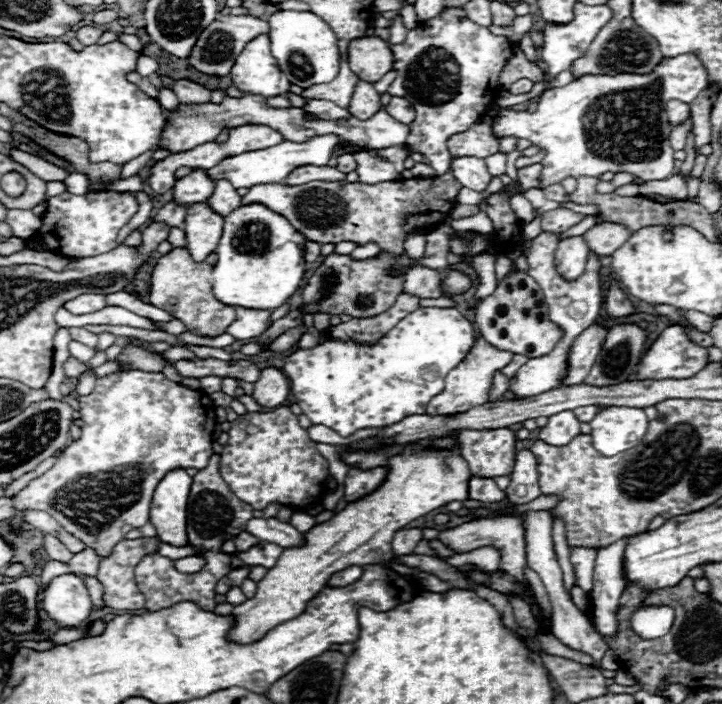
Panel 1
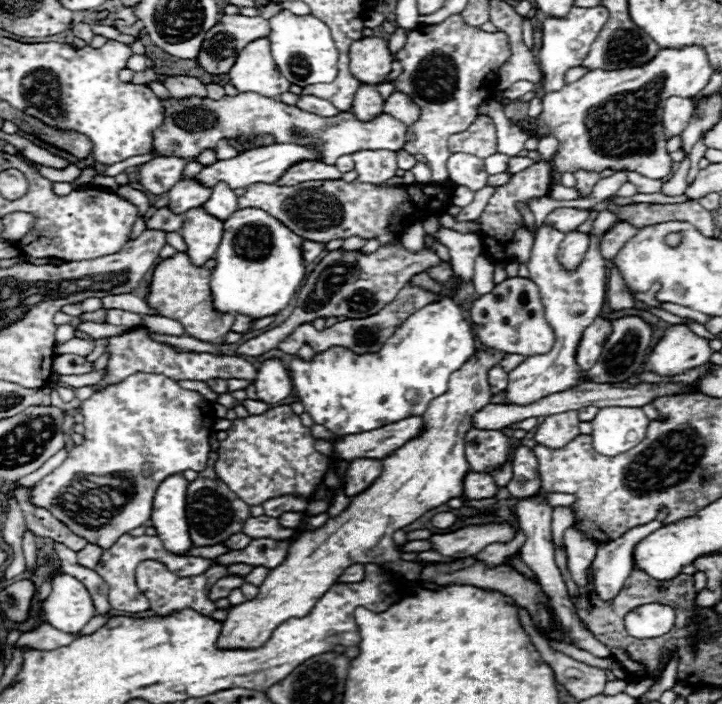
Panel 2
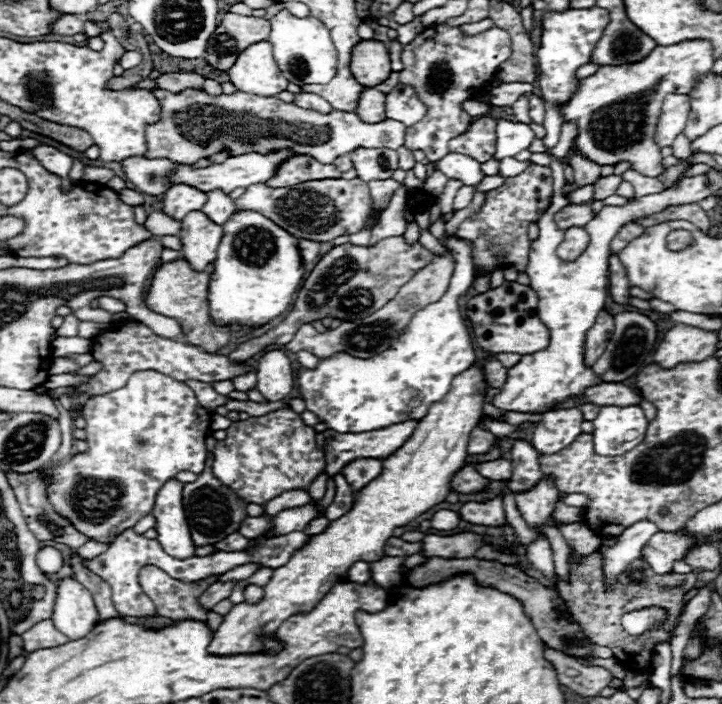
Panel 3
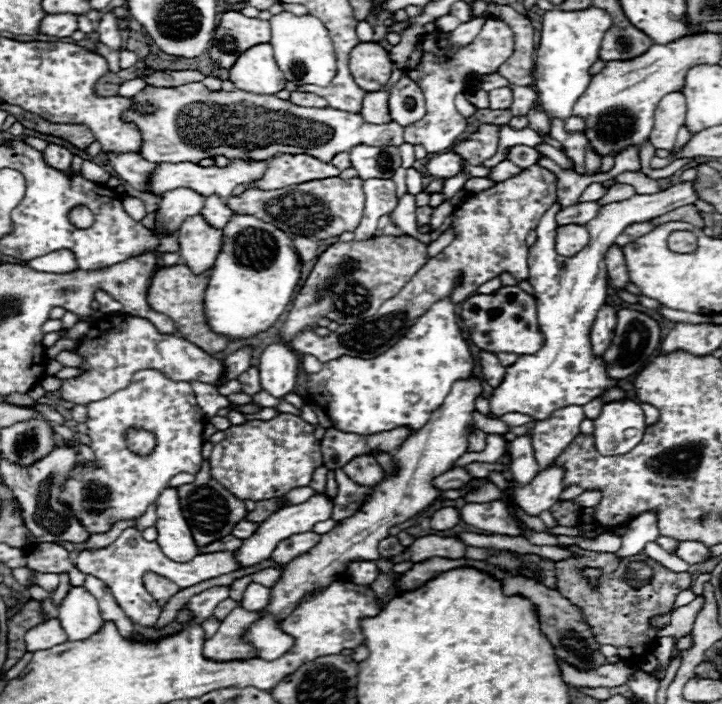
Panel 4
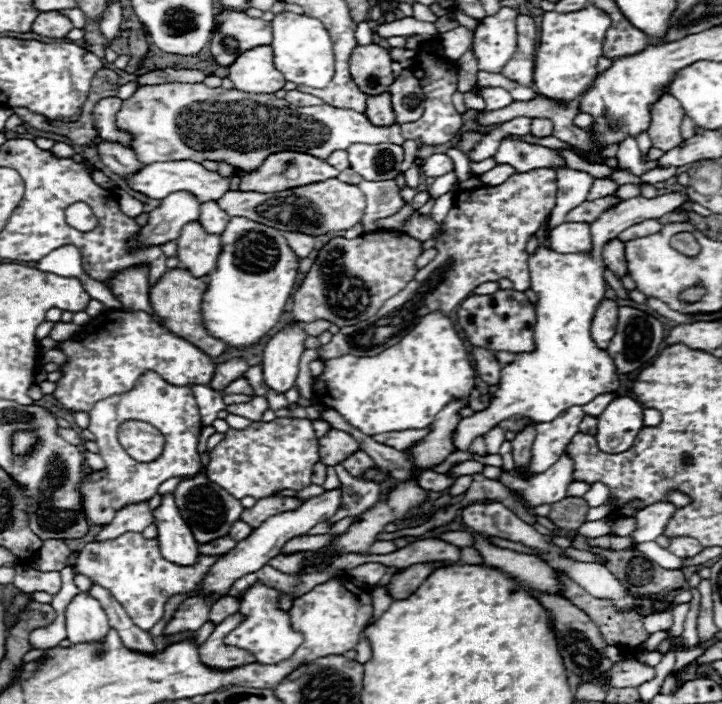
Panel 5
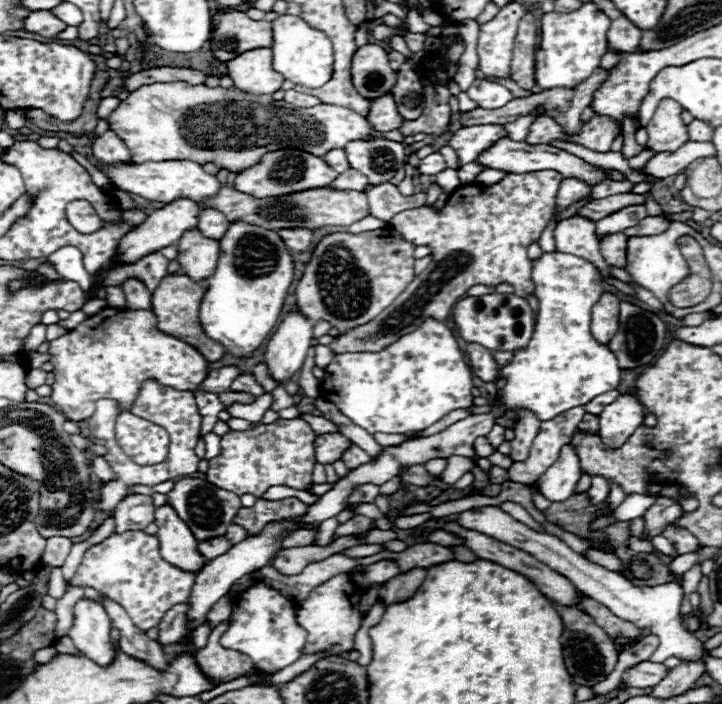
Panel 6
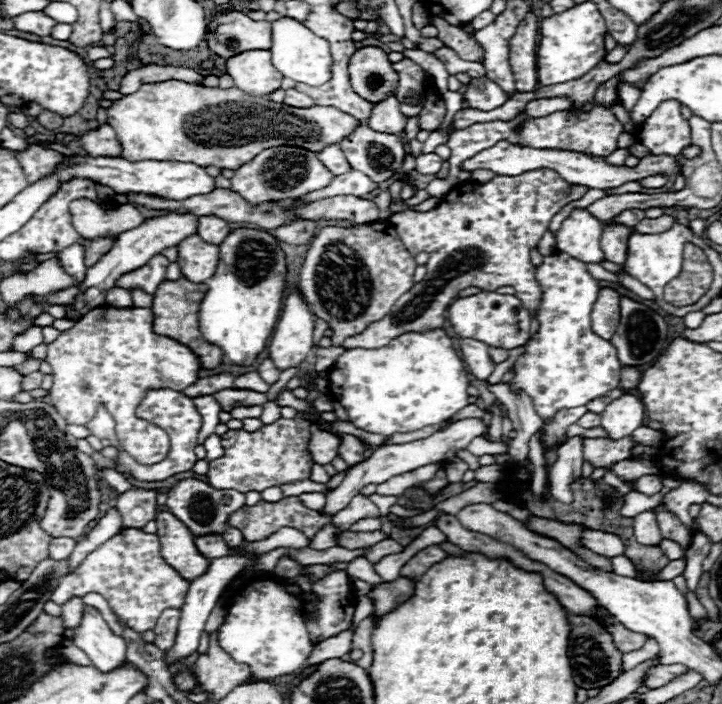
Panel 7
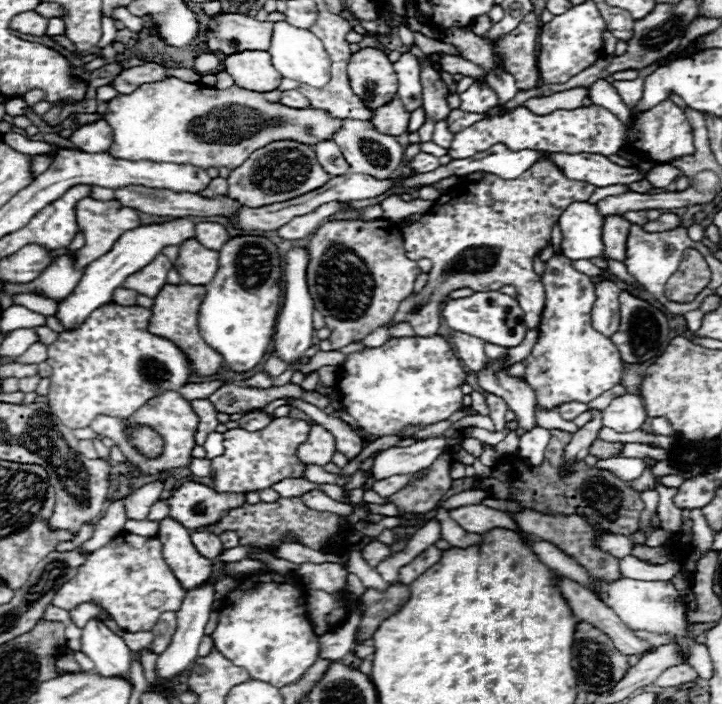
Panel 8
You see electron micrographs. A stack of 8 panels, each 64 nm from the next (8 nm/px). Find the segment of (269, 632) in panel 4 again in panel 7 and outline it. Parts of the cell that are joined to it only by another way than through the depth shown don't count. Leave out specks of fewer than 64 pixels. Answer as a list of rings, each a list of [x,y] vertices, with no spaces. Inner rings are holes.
[[[274,580],[252,582],[242,592],[238,592],[234,596],[234,602],[228,606],[226,620],[218,628],[220,648],[226,650],[228,654],[232,654],[232,658],[236,658],[236,662],[248,664],[252,670],[252,676],[256,676],[256,678],[276,678],[280,674],[294,672],[304,664],[304,660],[312,652],[310,634],[306,630],[306,624],[302,622],[302,612],[304,612],[304,602],[298,600],[296,596],[288,594],[282,584],[278,584]]]

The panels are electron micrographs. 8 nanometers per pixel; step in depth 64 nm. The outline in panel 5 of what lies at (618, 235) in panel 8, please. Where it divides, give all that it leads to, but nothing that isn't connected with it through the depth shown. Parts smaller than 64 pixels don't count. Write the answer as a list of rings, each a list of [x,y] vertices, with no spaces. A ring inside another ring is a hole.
[[[612,240],[604,246],[602,250],[602,258],[604,258],[604,264],[608,266],[608,270],[612,270],[618,278],[626,276],[626,258],[624,258],[624,242],[620,240]]]

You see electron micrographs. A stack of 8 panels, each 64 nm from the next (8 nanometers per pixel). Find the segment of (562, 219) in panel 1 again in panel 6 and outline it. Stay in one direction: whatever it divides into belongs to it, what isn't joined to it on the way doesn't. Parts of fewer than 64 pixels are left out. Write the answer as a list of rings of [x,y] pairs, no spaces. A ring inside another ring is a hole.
[[[616,194],[616,196],[608,196],[608,198],[602,198],[602,200],[592,200],[588,202],[584,208],[580,208],[576,212],[576,216],[584,216],[584,218],[590,218],[590,220],[600,220],[624,206],[632,206],[632,204],[642,204],[644,202],[644,196],[642,194]]]

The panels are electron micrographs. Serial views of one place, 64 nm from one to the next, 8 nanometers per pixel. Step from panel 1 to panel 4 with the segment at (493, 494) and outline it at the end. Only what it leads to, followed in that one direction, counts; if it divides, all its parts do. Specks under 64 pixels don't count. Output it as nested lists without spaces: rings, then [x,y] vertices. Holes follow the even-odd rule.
[[[464,466],[452,468],[448,474],[442,474],[434,480],[434,486],[440,490],[454,490],[454,488],[468,488],[474,482],[474,478],[466,472]]]

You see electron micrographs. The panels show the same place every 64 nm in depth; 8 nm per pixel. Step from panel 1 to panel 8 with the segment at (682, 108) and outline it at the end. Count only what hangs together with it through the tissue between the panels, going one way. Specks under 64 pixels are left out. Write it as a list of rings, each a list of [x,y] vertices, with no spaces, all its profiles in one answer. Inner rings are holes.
[[[664,100],[656,108],[648,112],[640,112],[634,124],[622,124],[610,110],[602,106],[588,106],[588,108],[574,108],[574,110],[554,110],[546,116],[536,116],[528,108],[520,106],[510,114],[500,116],[498,108],[488,112],[490,118],[484,118],[472,124],[468,130],[462,130],[454,136],[450,144],[450,158],[470,158],[478,152],[488,150],[494,144],[506,144],[510,150],[544,150],[544,152],[568,152],[568,154],[602,154],[610,156],[618,150],[630,148],[644,160],[660,160],[670,162],[678,156],[692,156],[692,128],[684,116],[684,112],[672,102]]]

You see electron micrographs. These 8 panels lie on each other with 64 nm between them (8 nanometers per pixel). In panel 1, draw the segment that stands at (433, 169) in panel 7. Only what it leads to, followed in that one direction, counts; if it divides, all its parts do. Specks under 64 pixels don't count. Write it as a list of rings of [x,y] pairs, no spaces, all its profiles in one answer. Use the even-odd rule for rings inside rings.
[[[456,158],[456,162],[452,162],[452,170],[462,186],[478,192],[484,192],[492,180],[482,158]]]

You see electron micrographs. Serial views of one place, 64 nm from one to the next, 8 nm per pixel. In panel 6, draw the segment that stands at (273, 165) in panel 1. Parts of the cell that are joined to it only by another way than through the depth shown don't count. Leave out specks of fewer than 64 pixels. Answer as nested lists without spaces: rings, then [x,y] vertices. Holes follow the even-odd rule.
[[[166,160],[166,162],[144,162],[144,164],[120,164],[120,166],[106,166],[100,164],[100,170],[112,180],[112,184],[118,190],[124,192],[134,192],[142,198],[148,200],[158,200],[158,202],[172,202],[174,198],[192,198],[196,202],[202,202],[206,198],[214,198],[222,184],[214,174],[204,172],[204,168],[196,162],[190,160]]]

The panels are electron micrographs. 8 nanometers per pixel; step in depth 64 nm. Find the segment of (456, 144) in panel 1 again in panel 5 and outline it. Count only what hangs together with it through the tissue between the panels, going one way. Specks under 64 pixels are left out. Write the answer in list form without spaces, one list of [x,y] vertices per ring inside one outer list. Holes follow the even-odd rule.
[[[494,130],[494,134],[490,134],[490,136],[484,136],[476,146],[474,146],[474,150],[468,154],[468,160],[470,162],[482,162],[482,160],[486,160],[486,158],[490,158],[490,156],[494,156],[496,154],[496,148],[498,148],[498,144],[500,144],[500,140],[504,138],[506,134],[502,134],[500,130]]]

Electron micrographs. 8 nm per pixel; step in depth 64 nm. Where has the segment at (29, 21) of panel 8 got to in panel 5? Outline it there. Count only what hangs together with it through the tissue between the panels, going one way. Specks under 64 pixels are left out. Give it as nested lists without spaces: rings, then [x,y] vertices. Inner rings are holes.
[[[40,12],[40,16],[32,24],[32,32],[48,38],[64,38],[72,30],[70,18],[58,12]]]

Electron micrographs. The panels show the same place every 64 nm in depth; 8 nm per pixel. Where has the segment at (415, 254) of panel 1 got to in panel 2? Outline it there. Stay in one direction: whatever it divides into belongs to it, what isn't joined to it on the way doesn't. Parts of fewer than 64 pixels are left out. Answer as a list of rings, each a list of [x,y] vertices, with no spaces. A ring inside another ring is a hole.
[[[416,222],[416,224],[408,224],[408,228],[402,232],[402,244],[406,250],[410,252],[420,252],[424,250],[424,228],[422,228],[422,222]]]

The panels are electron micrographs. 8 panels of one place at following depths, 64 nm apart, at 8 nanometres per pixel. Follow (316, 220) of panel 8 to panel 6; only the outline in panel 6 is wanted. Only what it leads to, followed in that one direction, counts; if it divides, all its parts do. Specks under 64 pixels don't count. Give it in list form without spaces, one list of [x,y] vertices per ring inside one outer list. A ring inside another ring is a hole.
[[[298,228],[298,230],[280,230],[278,232],[280,238],[284,238],[288,250],[292,252],[306,252],[310,250],[312,246],[312,232],[310,230],[304,230],[304,228]]]

